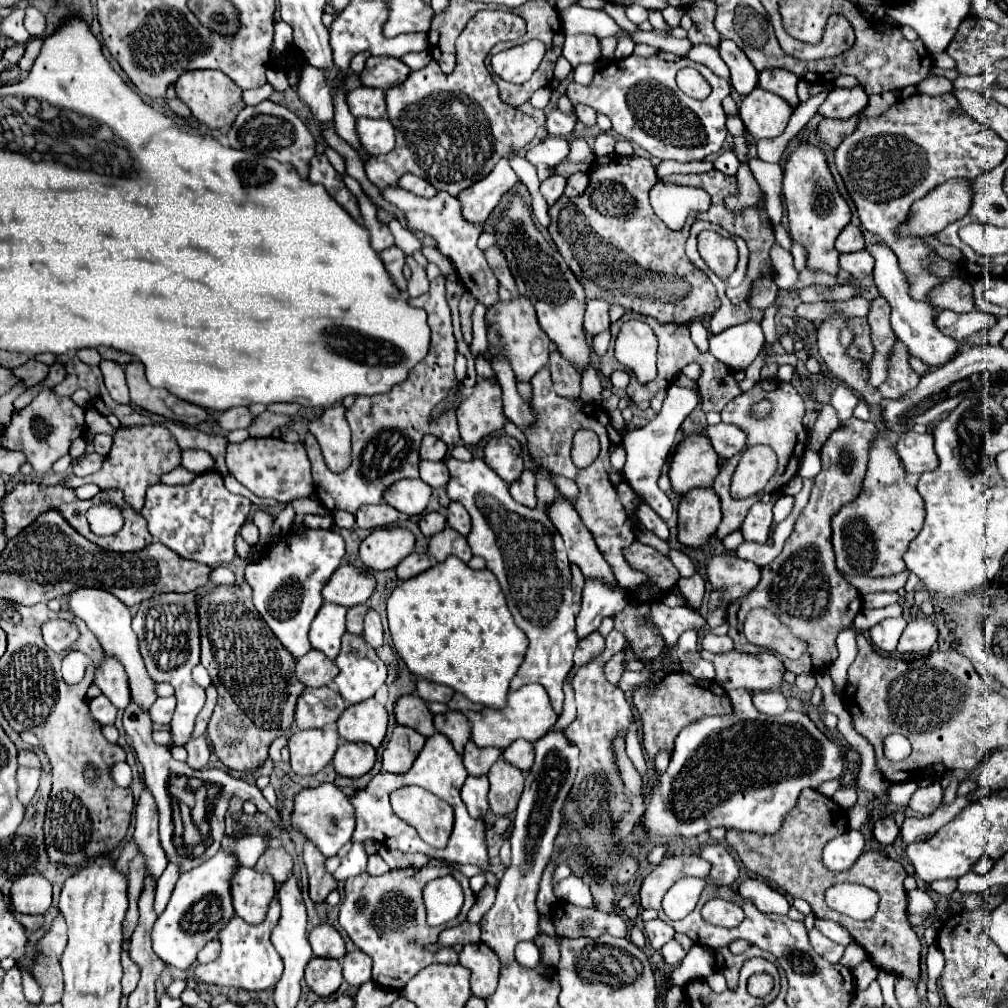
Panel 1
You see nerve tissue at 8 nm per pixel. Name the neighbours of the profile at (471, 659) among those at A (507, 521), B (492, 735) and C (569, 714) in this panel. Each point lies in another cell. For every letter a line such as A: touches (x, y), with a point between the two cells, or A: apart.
A: touches (513, 620)
B: touches (502, 706)
C: apart

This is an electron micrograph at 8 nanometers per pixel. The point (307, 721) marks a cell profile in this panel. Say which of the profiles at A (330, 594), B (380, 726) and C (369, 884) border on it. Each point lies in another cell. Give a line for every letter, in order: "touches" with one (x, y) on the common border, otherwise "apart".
A: apart
B: touches (339, 715)
C: apart

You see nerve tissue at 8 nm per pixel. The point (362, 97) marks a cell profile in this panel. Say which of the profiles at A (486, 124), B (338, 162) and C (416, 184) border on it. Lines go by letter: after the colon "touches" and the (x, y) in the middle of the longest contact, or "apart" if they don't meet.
A: touches (385, 103)
B: apart
C: apart

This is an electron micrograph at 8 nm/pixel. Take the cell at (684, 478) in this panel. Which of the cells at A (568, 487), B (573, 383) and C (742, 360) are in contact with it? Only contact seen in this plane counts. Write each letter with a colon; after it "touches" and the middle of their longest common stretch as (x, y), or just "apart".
A: apart
B: apart
C: apart

